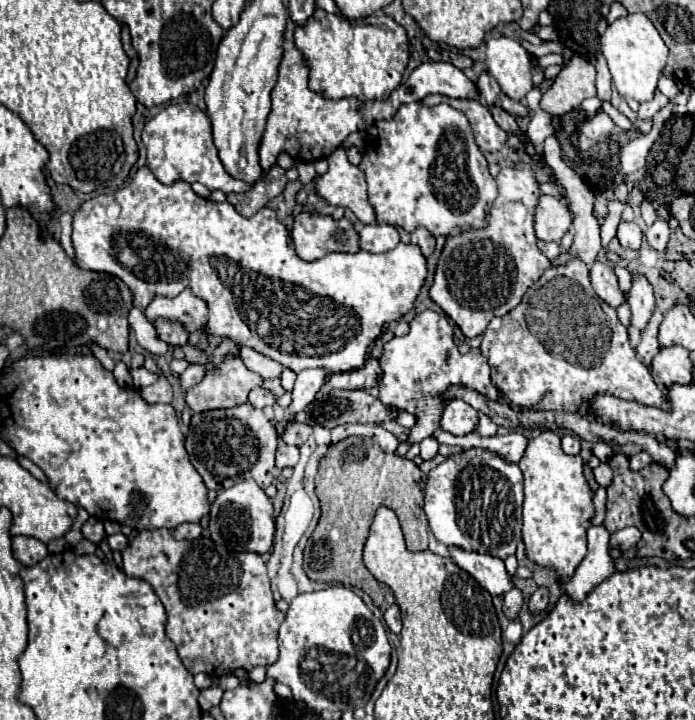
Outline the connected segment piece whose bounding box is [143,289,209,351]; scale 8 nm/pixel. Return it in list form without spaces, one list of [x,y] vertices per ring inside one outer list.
[[[185,289],[171,299],[159,295],[149,303],[149,307],[143,313],[151,323],[155,319],[179,321],[189,333],[187,345],[197,347],[199,351],[207,351],[209,347],[209,335],[205,333],[207,303],[197,295],[193,295],[191,289]]]

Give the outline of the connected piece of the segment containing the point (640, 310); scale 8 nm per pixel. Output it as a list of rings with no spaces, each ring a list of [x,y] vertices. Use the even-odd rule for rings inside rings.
[[[633,277],[633,287],[629,291],[627,303],[631,305],[631,327],[643,331],[655,311],[653,287],[649,285],[649,281],[645,281],[645,277]]]

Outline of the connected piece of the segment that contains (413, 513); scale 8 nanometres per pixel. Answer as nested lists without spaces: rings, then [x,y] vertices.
[[[347,437],[329,447],[315,475],[315,493],[321,501],[321,519],[305,545],[303,569],[311,581],[343,583],[363,589],[385,611],[395,603],[389,587],[383,587],[363,565],[363,545],[375,511],[383,505],[397,515],[409,549],[427,549],[427,517],[423,511],[427,475],[409,459],[381,451],[369,437]]]

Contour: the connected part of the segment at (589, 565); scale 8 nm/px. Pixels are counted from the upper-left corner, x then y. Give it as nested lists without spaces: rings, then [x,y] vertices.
[[[603,525],[591,527],[587,531],[587,539],[589,539],[587,557],[583,559],[571,581],[565,585],[565,591],[575,601],[583,601],[585,595],[595,585],[599,585],[605,577],[609,577],[615,571],[613,559],[609,555],[609,531]]]

